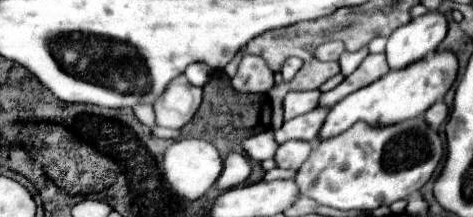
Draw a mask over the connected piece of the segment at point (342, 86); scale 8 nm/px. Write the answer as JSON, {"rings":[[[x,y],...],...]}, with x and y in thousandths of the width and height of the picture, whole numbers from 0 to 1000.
{"rings":[[[784,244],[784,253],[772,263],[772,281],[738,355],[729,355],[725,382],[717,382],[708,410],[683,429],[674,484],[679,493],[704,493],[725,447],[772,401],[776,382],[797,373],[801,355],[810,355],[818,327],[822,327],[822,300],[818,300],[818,272],[814,272],[814,244],[793,244],[793,253]]]}

